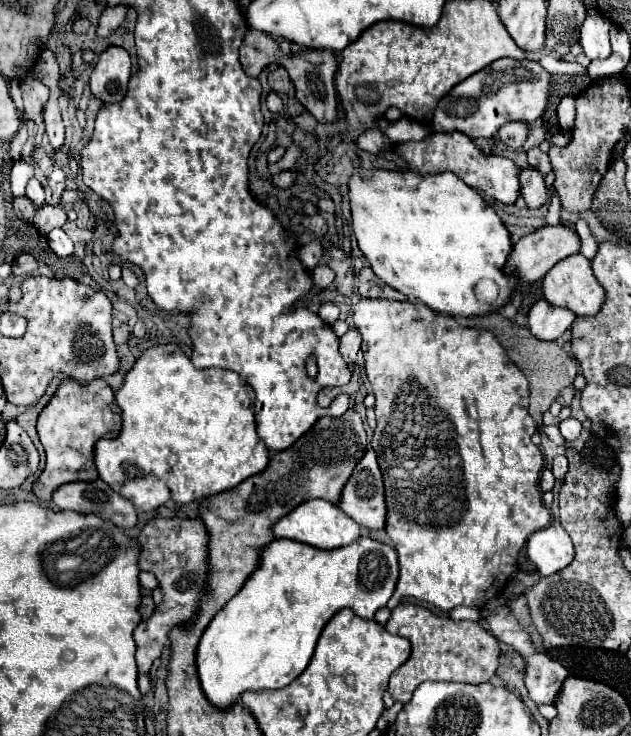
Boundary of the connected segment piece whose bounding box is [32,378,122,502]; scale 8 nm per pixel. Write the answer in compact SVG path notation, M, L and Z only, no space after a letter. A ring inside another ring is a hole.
M64 378L56 394L50 398L50 402L44 406L44 410L38 416L36 430L46 452L46 468L42 470L40 478L34 482L32 492L40 500L48 502L52 490L64 482L96 480L98 472L94 466L94 444L106 434L110 434L110 430L120 430L120 426L122 426L120 410L116 406L114 392L104 378L96 378L88 382L88 386L76 382L74 378Z

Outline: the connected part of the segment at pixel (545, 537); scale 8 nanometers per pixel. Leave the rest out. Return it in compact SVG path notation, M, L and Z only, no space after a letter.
M550 524L534 532L528 538L526 552L542 576L550 576L558 570L564 570L574 558L572 540L560 524Z

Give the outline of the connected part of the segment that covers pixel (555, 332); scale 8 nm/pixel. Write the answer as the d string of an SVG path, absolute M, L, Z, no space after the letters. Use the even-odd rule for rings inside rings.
M538 300L528 312L528 328L540 340L560 338L574 322L576 314L566 308L550 306L546 300Z

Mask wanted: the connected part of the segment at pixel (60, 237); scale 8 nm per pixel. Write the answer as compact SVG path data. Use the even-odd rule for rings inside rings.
M54 228L54 230L50 230L50 234L48 234L48 242L50 242L50 248L54 250L56 256L60 256L60 258L72 256L74 244L72 244L72 240L68 238L68 234L66 234L62 228Z

